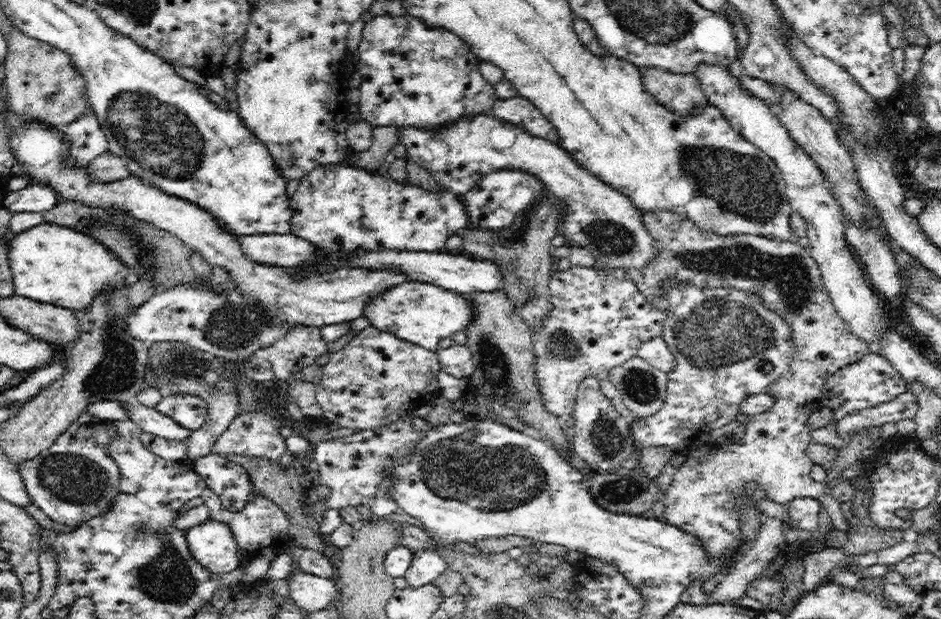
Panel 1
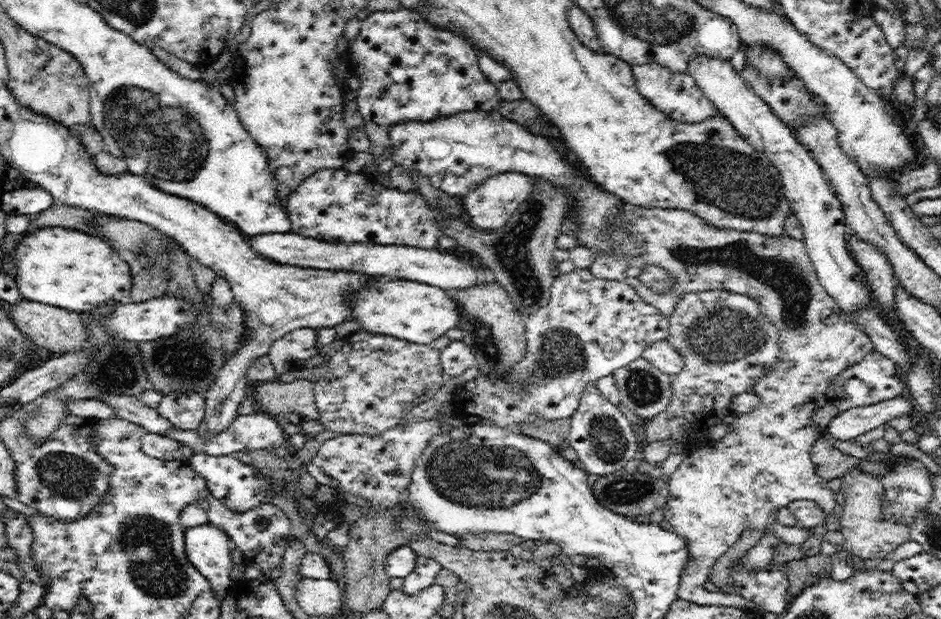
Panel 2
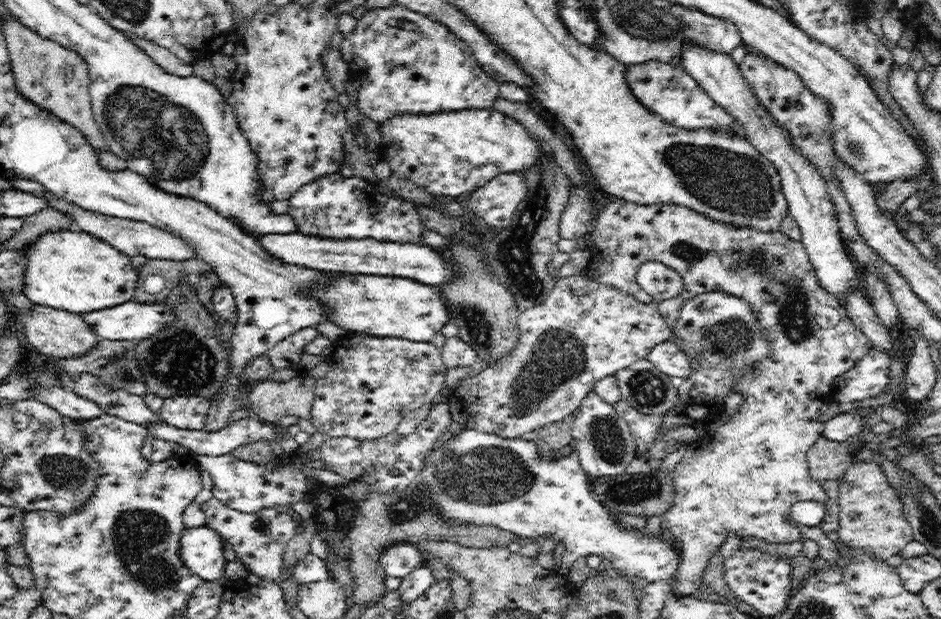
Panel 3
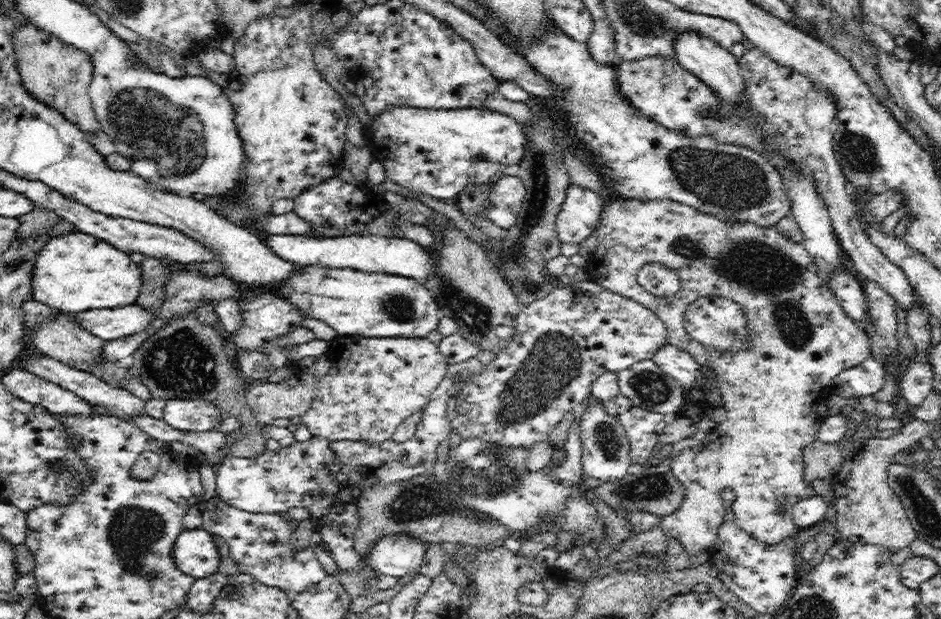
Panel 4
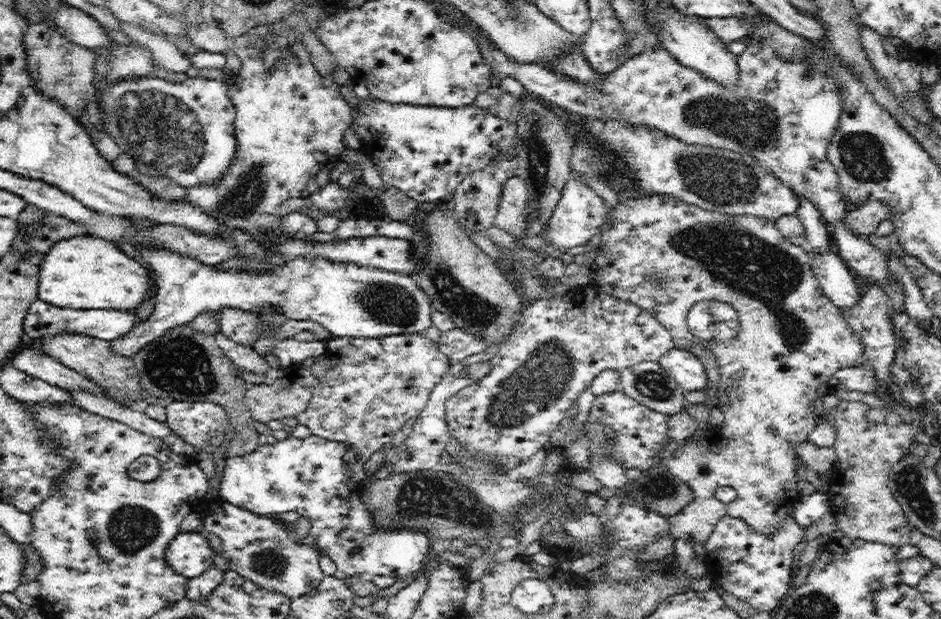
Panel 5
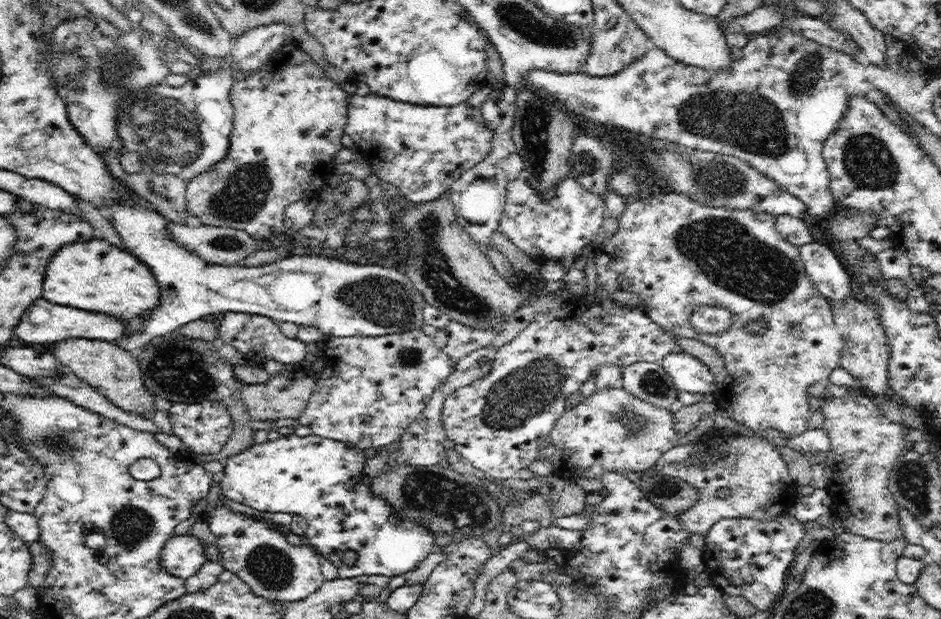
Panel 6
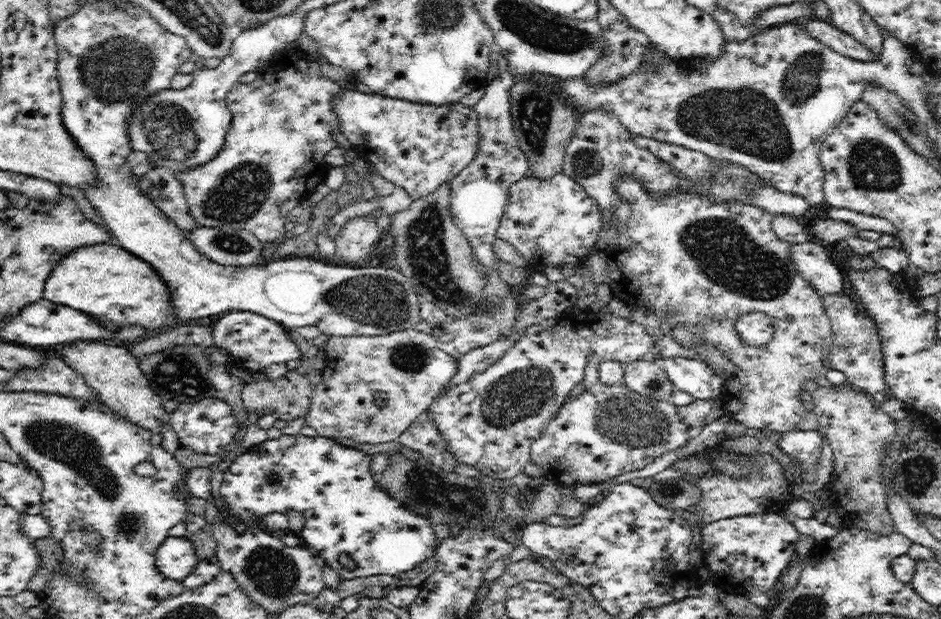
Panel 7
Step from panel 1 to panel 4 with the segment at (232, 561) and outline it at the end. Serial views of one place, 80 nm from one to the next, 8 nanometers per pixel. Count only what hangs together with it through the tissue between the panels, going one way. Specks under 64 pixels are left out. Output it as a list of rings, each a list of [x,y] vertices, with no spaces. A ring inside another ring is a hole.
[[[204,528],[183,530],[173,542],[171,557],[175,568],[194,579],[212,574],[220,562],[211,533]]]

